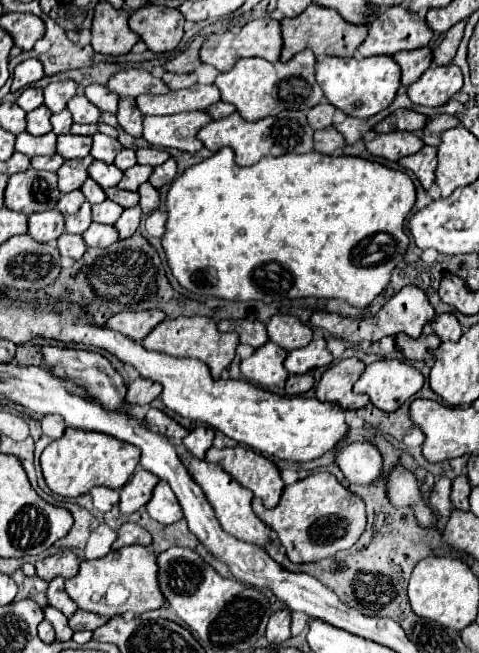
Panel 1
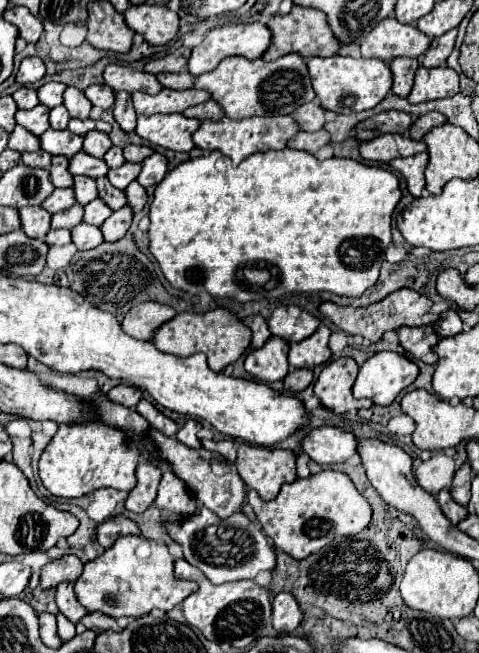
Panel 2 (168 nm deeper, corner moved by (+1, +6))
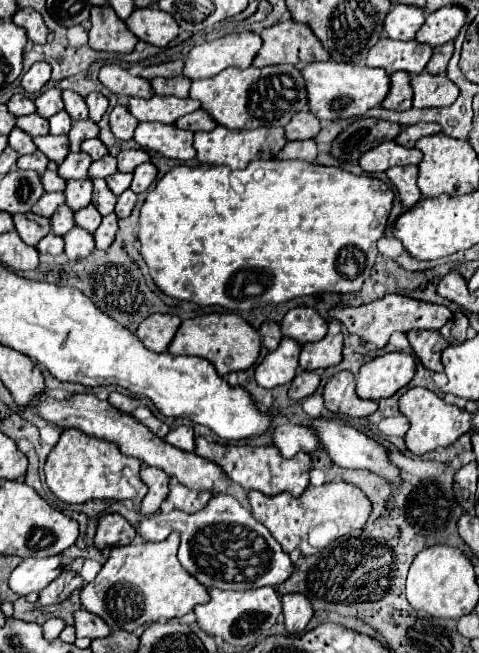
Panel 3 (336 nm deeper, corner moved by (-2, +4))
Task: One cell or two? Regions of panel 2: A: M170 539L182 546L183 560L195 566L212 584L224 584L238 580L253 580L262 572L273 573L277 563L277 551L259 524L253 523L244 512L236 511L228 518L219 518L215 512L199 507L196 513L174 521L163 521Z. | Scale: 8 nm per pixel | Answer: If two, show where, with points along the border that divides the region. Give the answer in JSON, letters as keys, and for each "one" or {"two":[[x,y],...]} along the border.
{"A":"one"}

